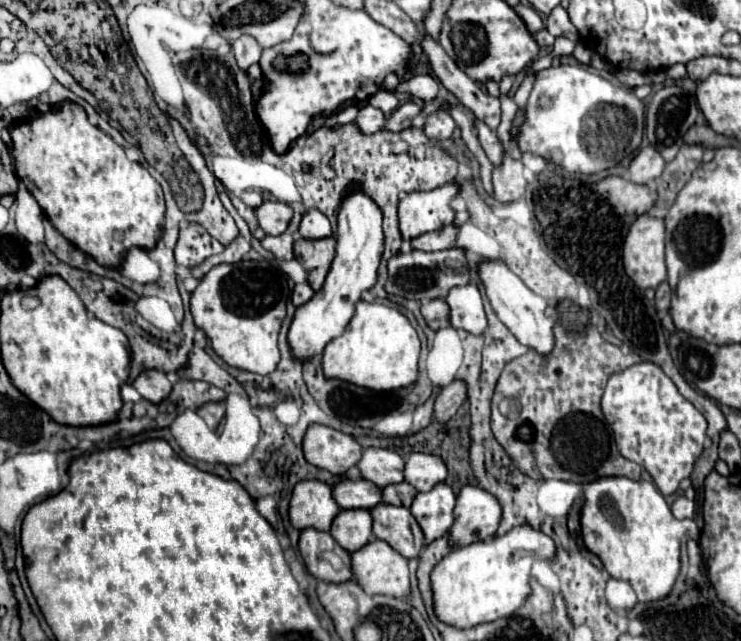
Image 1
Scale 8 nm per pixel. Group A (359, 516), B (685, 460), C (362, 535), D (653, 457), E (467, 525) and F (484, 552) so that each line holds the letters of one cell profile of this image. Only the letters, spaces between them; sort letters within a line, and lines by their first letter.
A C
B D
E
F

